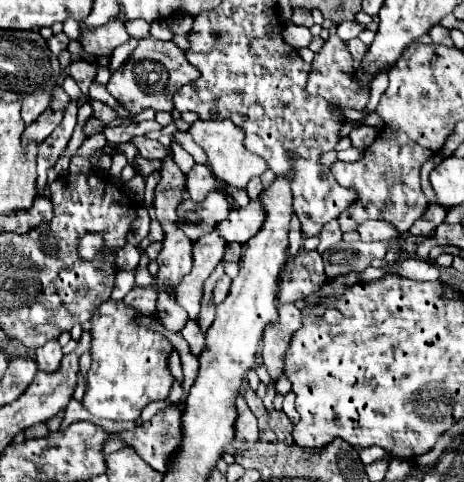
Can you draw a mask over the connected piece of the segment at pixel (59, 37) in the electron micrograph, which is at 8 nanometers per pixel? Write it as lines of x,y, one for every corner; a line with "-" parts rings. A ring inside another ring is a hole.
57,33
57,35
53,35
53,37
47,41
47,45
49,45
49,49
51,49
55,55
59,55
61,51
67,49
67,45
69,45
69,37
67,37
65,33

